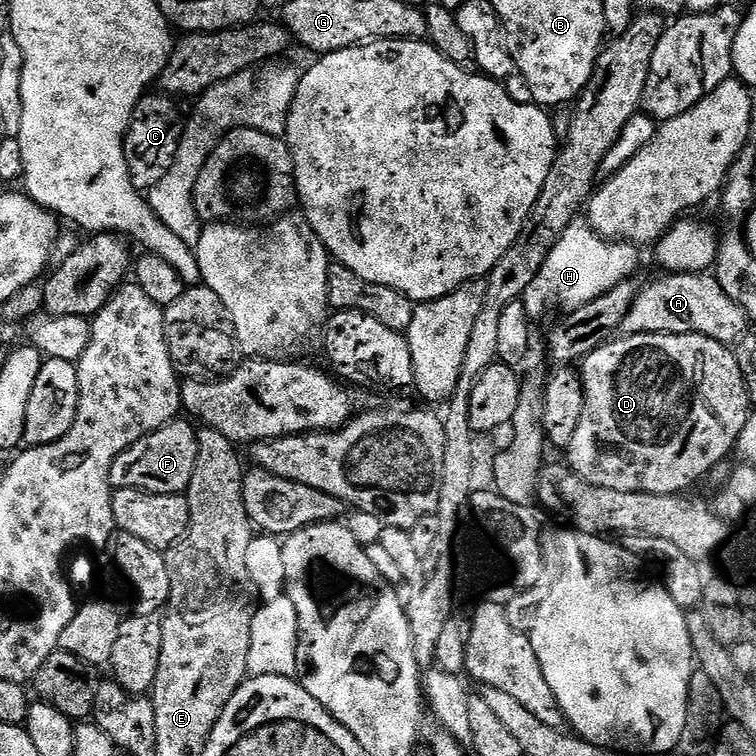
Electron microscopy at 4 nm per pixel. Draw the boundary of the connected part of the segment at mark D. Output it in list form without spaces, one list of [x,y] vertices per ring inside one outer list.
[[[639,332],[633,336],[621,335],[613,338],[593,350],[582,361],[582,375],[586,390],[586,407],[582,409],[582,418],[578,422],[578,430],[566,450],[567,467],[579,476],[585,485],[593,488],[609,488],[610,490],[626,490],[627,492],[645,492],[646,494],[684,494],[691,484],[696,484],[711,468],[716,468],[740,443],[740,435],[750,415],[750,401],[746,382],[742,378],[742,370],[738,366],[735,351],[729,345],[718,342],[714,338],[704,336],[700,332],[690,334],[670,334],[669,332]]]

